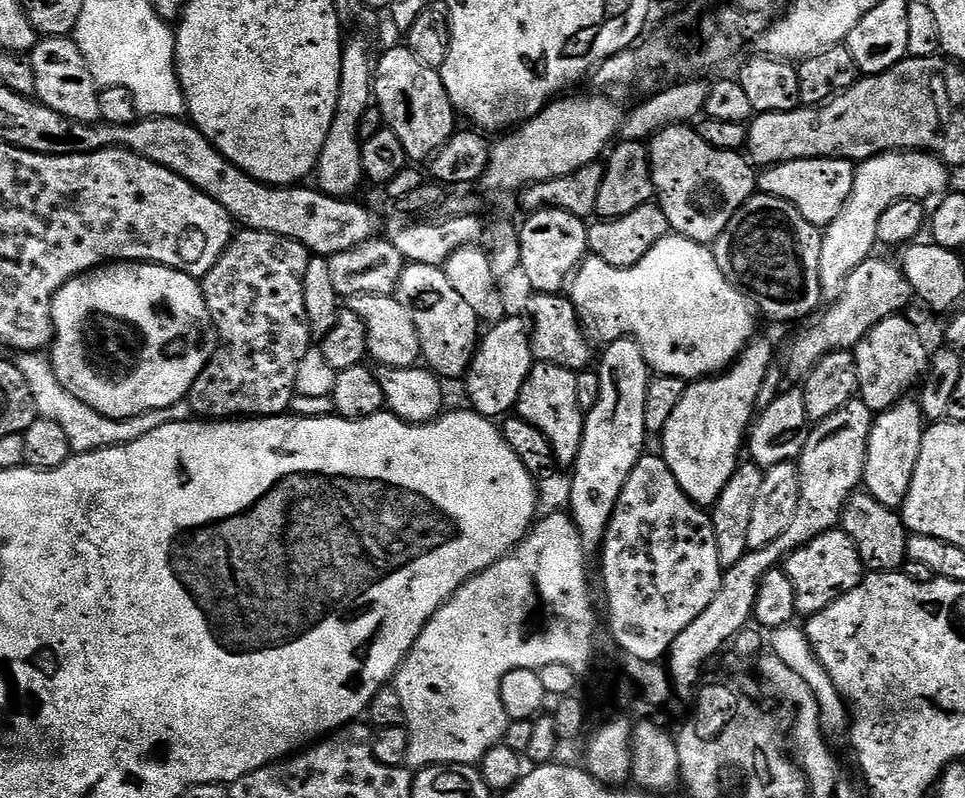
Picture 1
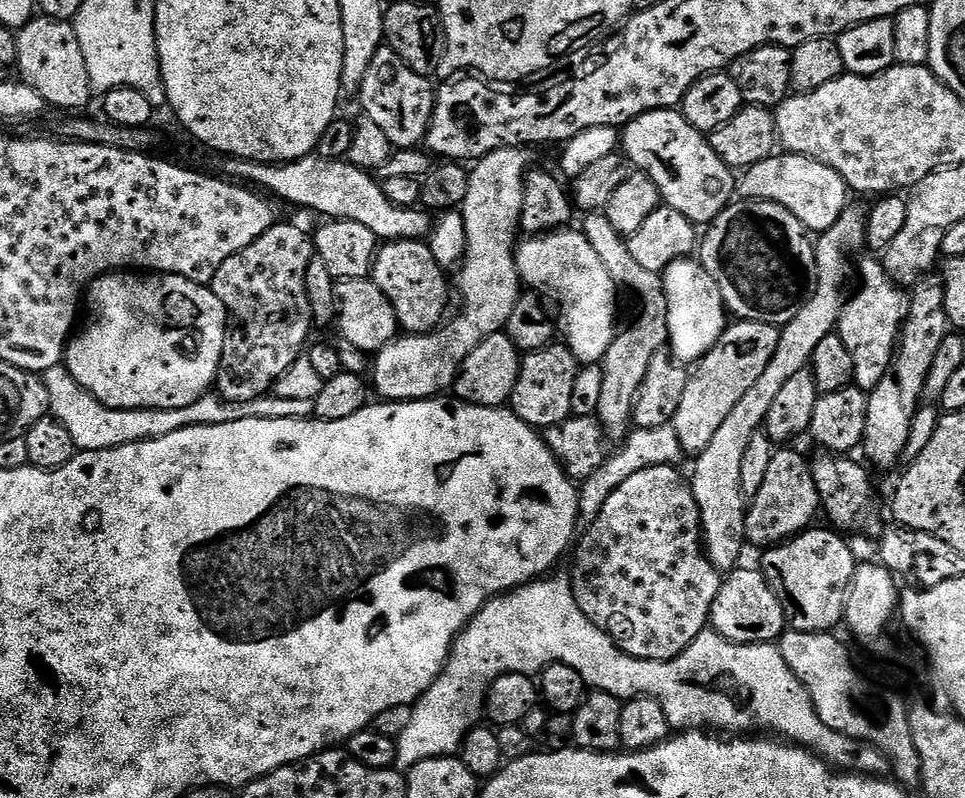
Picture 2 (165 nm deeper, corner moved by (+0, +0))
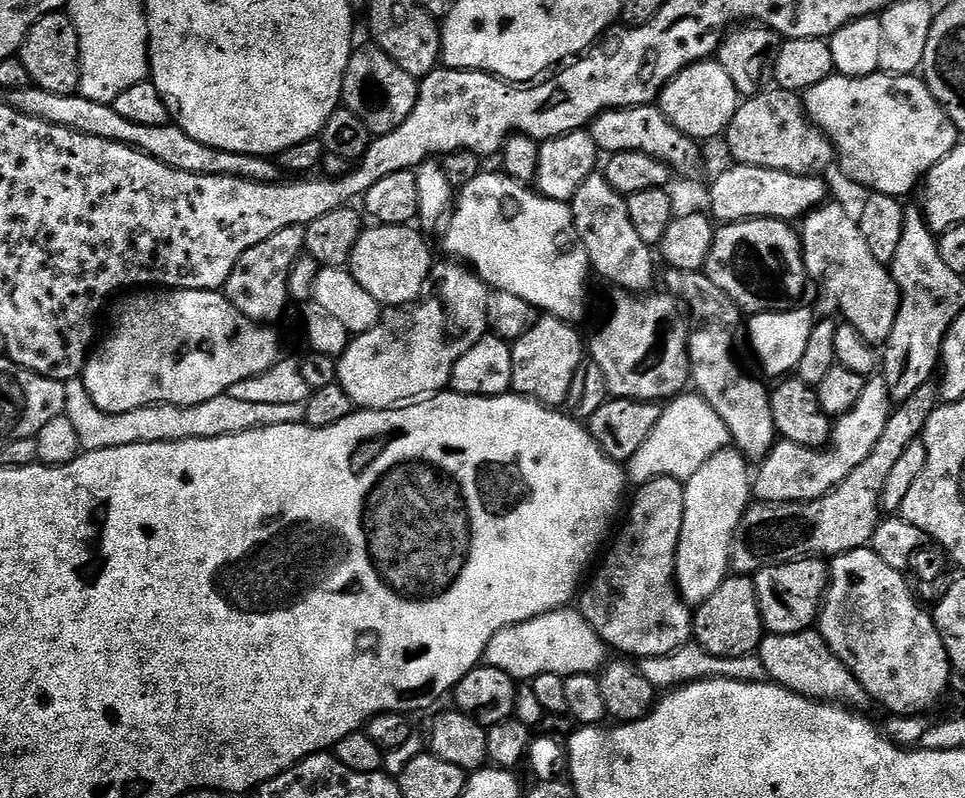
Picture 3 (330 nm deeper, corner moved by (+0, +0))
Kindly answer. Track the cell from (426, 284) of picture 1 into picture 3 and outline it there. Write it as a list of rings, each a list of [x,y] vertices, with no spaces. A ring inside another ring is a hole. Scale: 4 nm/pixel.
[[[381,224],[371,227],[365,227],[361,231],[347,262],[352,276],[358,286],[365,288],[372,297],[378,298],[381,306],[395,310],[415,305],[425,295],[424,287],[429,287],[434,267],[432,252],[424,241],[425,233],[419,227],[407,224]]]

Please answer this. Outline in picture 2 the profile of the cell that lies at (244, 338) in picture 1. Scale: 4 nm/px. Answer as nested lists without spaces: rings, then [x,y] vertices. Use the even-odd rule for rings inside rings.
[[[277,222],[273,224],[270,230],[266,230],[266,234],[262,234],[262,238],[250,242],[250,246],[246,246],[246,250],[238,250],[238,254],[226,258],[226,262],[222,262],[222,266],[218,266],[218,274],[214,274],[210,287],[214,294],[218,294],[222,306],[226,306],[230,321],[228,341],[224,347],[223,370],[216,375],[216,382],[214,385],[215,391],[223,400],[228,400],[231,404],[241,404],[242,402],[254,402],[263,396],[269,395],[269,393],[275,389],[278,378],[282,374],[286,374],[286,370],[290,370],[290,366],[294,366],[294,362],[298,362],[305,355],[306,345],[309,343],[308,335],[314,332],[312,311],[310,310],[310,298],[306,298],[306,266],[310,266],[310,262],[315,255],[316,246],[313,237],[309,235],[309,233],[307,236],[307,234],[296,224],[283,224],[283,222]]]

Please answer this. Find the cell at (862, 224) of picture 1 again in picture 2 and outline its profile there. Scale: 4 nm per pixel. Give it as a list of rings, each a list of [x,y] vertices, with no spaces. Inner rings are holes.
[[[849,206],[844,213],[830,226],[830,230],[819,233],[816,245],[816,279],[818,287],[816,293],[809,298],[808,304],[798,310],[798,318],[780,328],[780,342],[774,358],[770,358],[770,366],[762,370],[762,378],[746,390],[746,395],[730,410],[726,422],[710,438],[710,446],[695,457],[696,469],[690,475],[692,493],[698,502],[700,511],[700,527],[704,534],[704,546],[708,560],[721,573],[727,574],[741,563],[740,555],[746,549],[744,539],[744,514],[746,511],[746,497],[742,482],[742,458],[746,455],[746,446],[763,429],[766,414],[770,414],[770,406],[774,398],[782,391],[782,386],[794,374],[805,371],[814,358],[814,350],[822,343],[822,338],[833,335],[837,331],[840,315],[844,305],[848,302],[848,279],[854,276],[854,260],[848,255],[855,248],[864,248],[866,241],[865,209]]]

